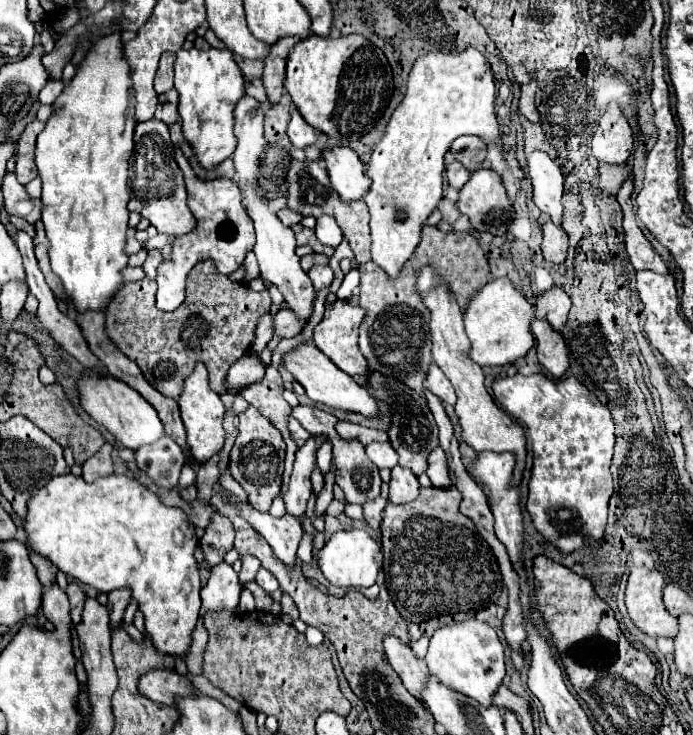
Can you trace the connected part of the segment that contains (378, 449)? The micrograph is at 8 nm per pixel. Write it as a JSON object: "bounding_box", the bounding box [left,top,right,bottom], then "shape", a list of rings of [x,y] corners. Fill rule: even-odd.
{"bounding_box":[366,442,398,468],"shape":[[[376,442],[376,444],[366,446],[366,450],[368,450],[368,458],[378,468],[394,468],[398,464],[398,454],[396,454],[396,450],[390,444]]]}

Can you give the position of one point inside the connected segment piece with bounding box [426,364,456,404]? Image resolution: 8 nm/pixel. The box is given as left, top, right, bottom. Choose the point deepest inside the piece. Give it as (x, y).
(438, 384)

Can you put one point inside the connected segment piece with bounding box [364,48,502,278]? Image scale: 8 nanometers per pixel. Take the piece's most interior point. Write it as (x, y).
(449, 95)

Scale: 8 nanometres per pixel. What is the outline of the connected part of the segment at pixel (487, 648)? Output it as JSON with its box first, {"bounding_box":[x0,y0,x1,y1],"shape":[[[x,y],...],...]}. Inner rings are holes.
{"bounding_box":[424,620,506,708],"shape":[[[464,620],[452,626],[438,628],[430,638],[430,648],[424,662],[430,674],[438,678],[438,682],[468,698],[474,698],[486,708],[492,706],[492,698],[506,674],[504,648],[496,630],[478,620]]]}

